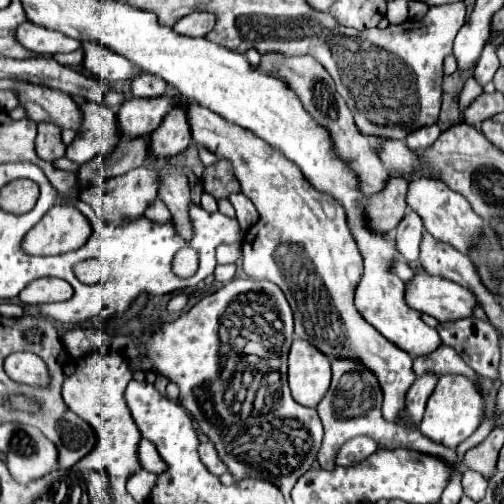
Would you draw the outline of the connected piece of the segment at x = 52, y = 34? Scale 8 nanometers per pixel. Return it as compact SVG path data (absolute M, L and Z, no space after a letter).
M29 21L15 29L15 39L29 51L39 55L55 55L55 53L71 53L81 47L77 39L71 39L59 31L51 31L39 25L31 25Z

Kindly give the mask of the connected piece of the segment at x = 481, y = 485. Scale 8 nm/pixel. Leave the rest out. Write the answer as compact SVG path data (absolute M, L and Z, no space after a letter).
M465 469L461 483L463 483L465 495L469 495L473 501L483 499L483 495L485 495L485 491L487 491L487 479L485 479L481 473L471 471L471 469Z

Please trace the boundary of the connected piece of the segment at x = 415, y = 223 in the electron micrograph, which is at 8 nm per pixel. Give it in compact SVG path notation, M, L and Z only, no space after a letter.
M413 211L407 213L395 229L395 249L399 249L399 255L407 263L417 261L421 235L423 235L423 221Z

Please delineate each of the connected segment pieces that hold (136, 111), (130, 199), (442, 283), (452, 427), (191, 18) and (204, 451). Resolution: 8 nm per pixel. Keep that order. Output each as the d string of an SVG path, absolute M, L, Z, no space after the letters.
M167 95L155 99L127 99L117 113L117 125L121 129L119 137L149 137L149 133L157 129L163 117L171 111L171 103L173 99Z
M137 167L131 173L125 173L125 175L119 175L119 177L109 179L105 183L105 187L89 187L89 189L81 191L81 197L79 199L85 201L85 203L89 203L89 205L93 205L103 223L121 225L123 221L141 217L145 213L145 209L157 199L159 185L161 185L159 171Z
M417 273L405 283L405 299L411 309L427 313L437 321L455 321L471 317L475 295L443 277Z
M443 375L439 377L437 387L427 401L423 421L419 423L419 431L431 441L455 449L479 427L479 423L483 421L483 411L485 411L483 395L475 387L475 383L471 383L461 375Z
M191 13L183 19L179 19L173 29L179 35L187 37L205 37L215 25L215 17L211 13Z
M203 443L203 445L199 445L199 457L201 457L203 465L205 465L211 473L215 473L217 477L219 477L221 473L227 471L227 467L225 467L223 461L219 459L219 455L217 455L217 451L215 451L215 447L213 447L211 443Z

